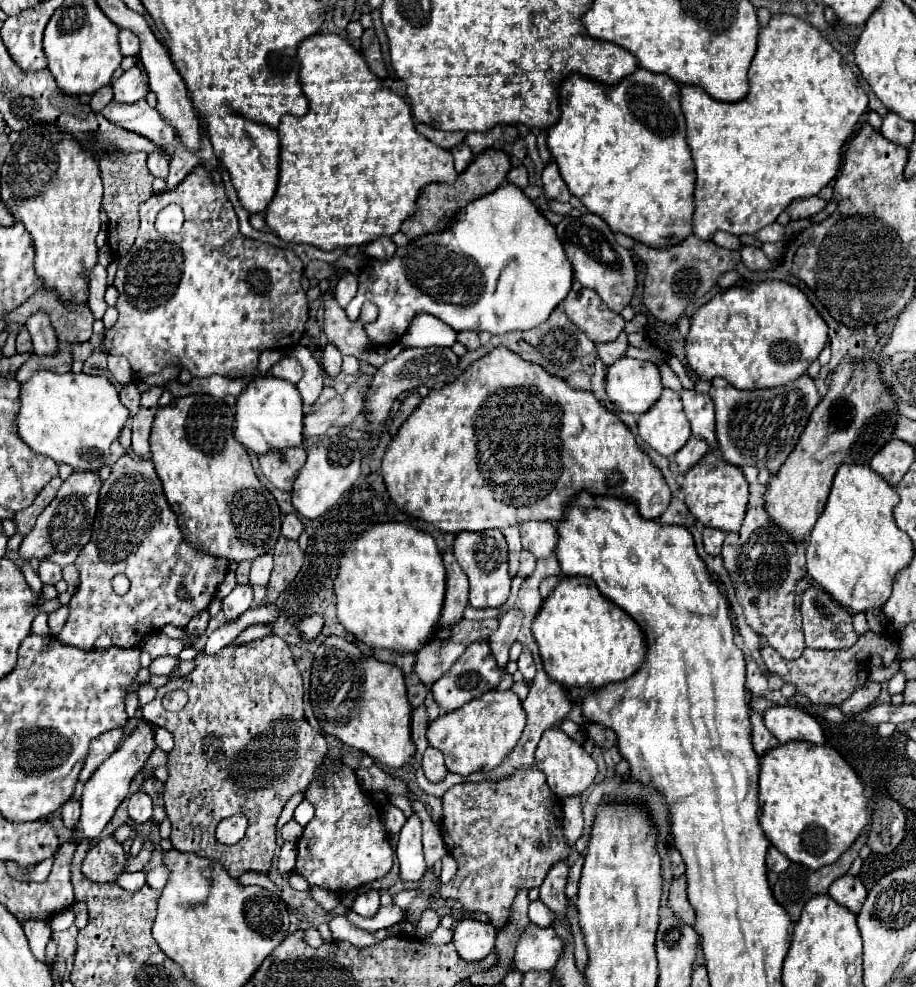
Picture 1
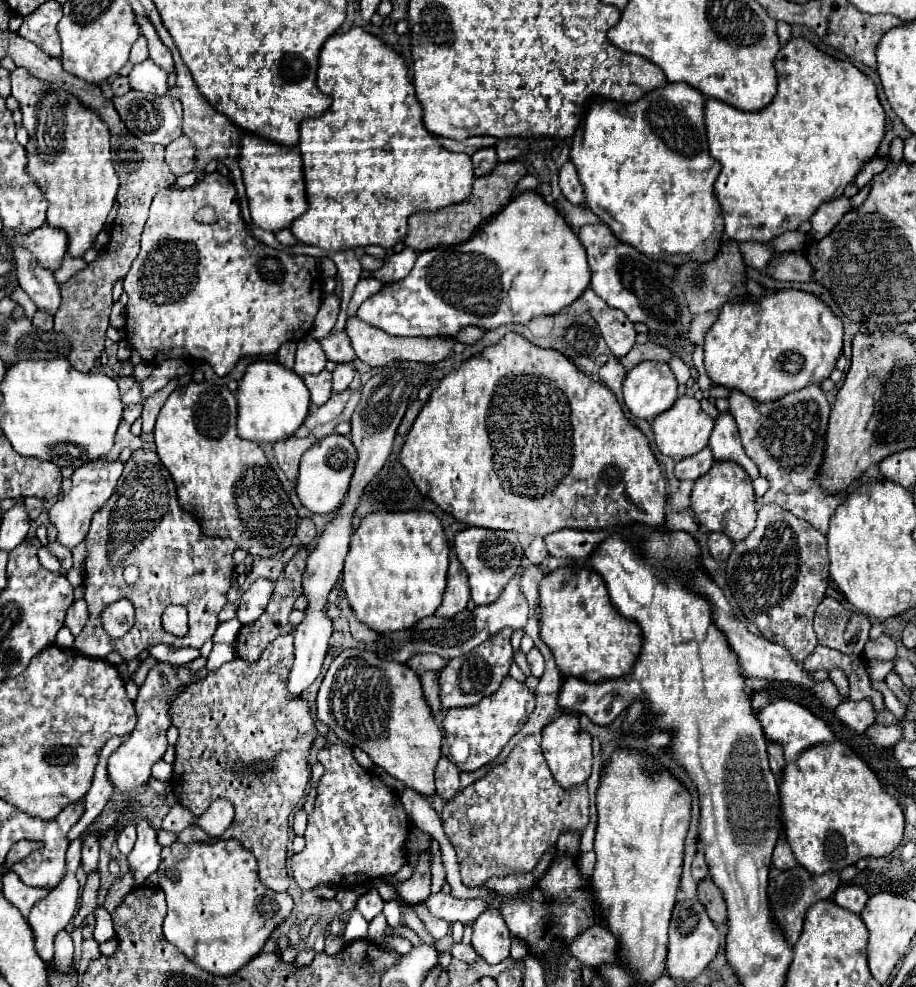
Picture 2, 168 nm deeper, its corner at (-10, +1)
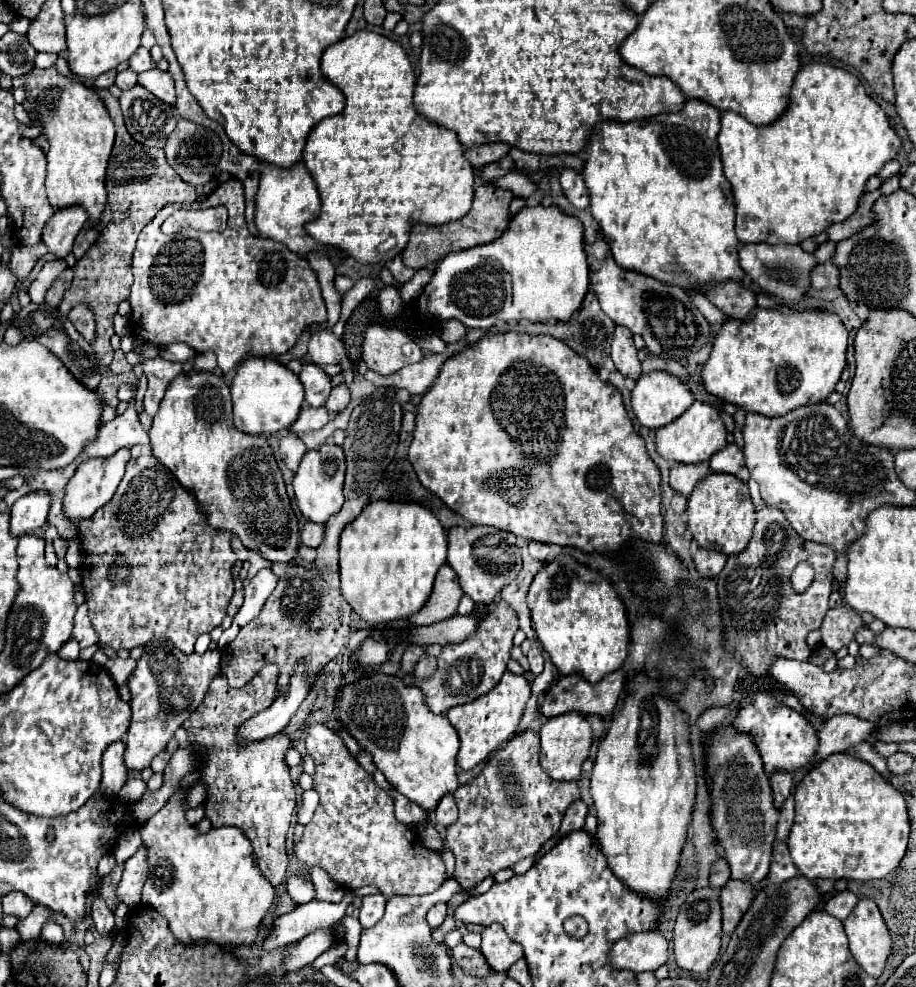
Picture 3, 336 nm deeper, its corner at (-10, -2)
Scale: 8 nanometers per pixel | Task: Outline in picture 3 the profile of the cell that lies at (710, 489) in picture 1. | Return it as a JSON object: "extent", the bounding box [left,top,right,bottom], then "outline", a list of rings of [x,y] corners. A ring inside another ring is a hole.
{"extent":[688,472,756,554],"outline":[[[710,472],[688,496],[688,530],[694,540],[704,548],[718,548],[724,554],[742,552],[756,524],[756,508],[750,500],[748,484],[724,472]]]}

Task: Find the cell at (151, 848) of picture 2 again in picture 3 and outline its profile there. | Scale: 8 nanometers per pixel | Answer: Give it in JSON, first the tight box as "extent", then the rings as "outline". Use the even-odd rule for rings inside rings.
{"extent":[118,844,148,906],"outline":[[[142,844],[138,848],[138,852],[126,860],[124,864],[124,874],[122,880],[118,884],[118,898],[120,902],[124,902],[126,906],[136,906],[140,902],[140,894],[142,894],[142,886],[148,878],[148,862],[146,862],[146,854],[148,854],[148,846]]]}

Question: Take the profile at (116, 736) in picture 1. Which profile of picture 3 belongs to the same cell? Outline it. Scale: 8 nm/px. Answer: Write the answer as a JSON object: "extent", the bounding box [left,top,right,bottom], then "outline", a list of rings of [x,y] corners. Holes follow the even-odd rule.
{"extent":[100,740,128,796],"outline":[[[118,740],[110,744],[102,756],[102,782],[100,782],[100,794],[104,796],[116,796],[120,788],[128,780],[128,770],[122,764],[122,754],[124,754],[124,742]]]}

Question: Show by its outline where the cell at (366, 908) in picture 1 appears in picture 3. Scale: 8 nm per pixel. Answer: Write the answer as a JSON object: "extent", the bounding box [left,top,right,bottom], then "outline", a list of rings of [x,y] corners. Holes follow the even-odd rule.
{"extent":[358,894,386,928],"outline":[[[374,894],[374,896],[364,896],[362,898],[362,908],[360,908],[360,916],[358,916],[362,928],[374,926],[382,918],[384,904],[386,904],[384,894]]]}

